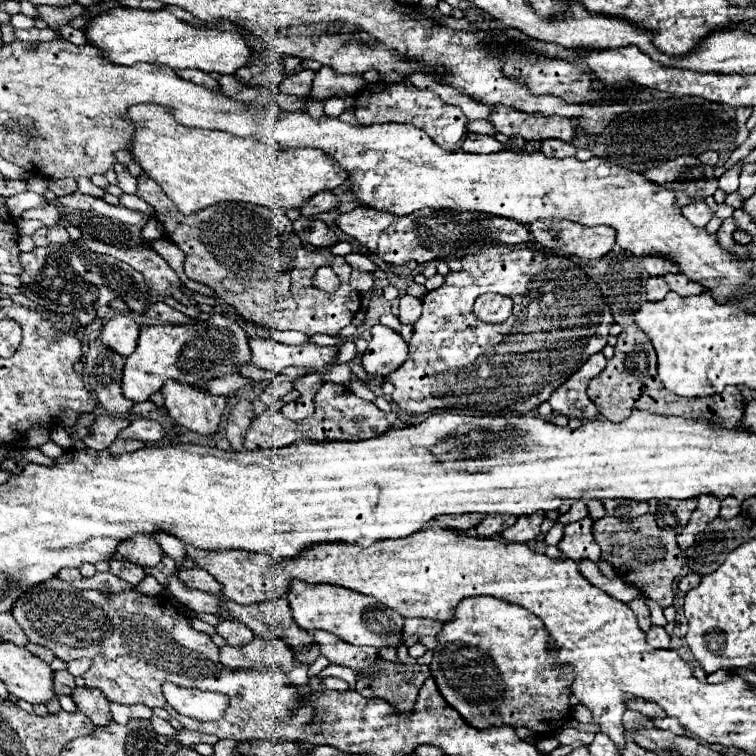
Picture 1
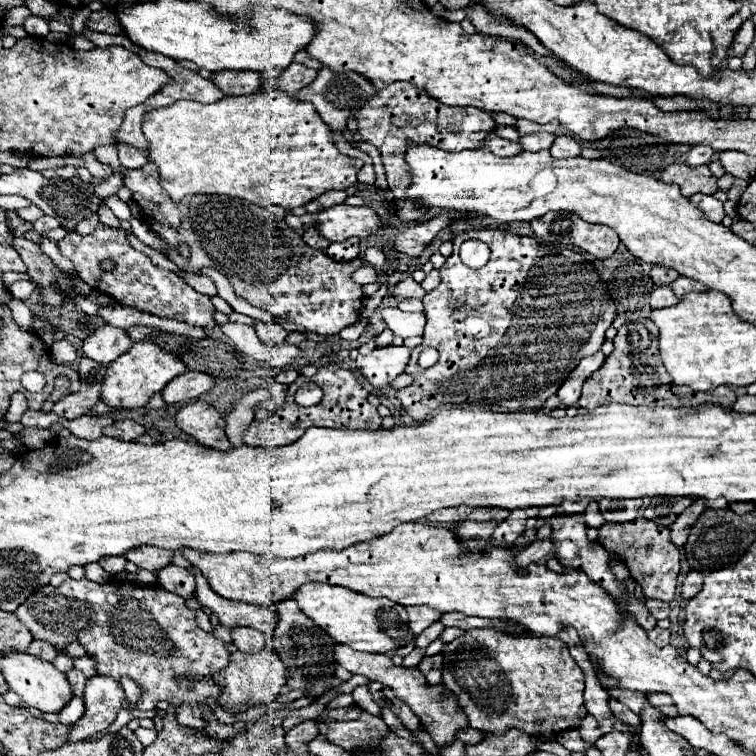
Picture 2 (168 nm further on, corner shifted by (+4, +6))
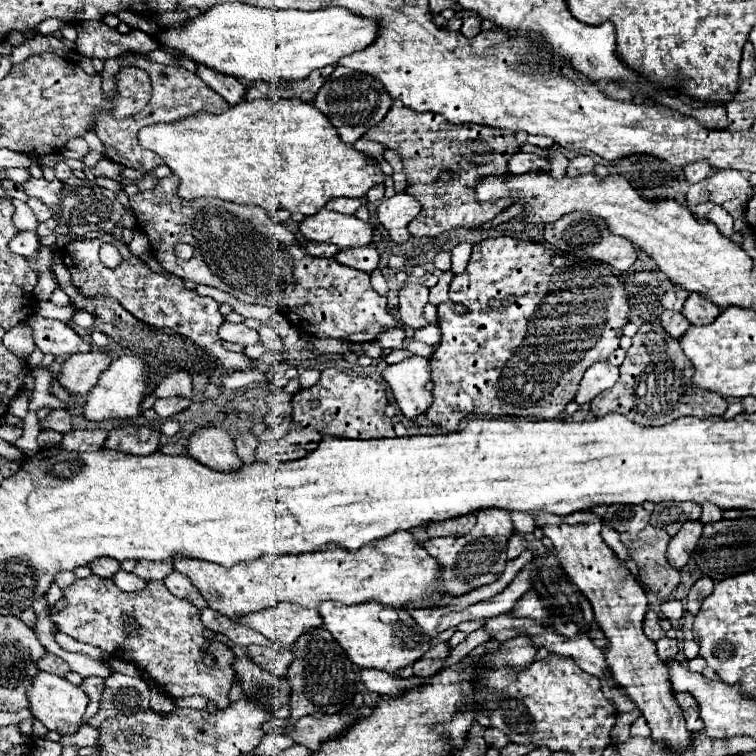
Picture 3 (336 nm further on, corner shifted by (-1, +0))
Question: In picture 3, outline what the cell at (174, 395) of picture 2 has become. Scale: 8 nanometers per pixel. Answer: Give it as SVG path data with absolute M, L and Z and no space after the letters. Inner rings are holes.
M174 396L174 398L158 398L158 400L154 402L152 408L154 408L154 412L156 412L158 416L162 416L162 418L170 418L170 416L174 416L174 414L186 410L188 406L190 406L190 400Z

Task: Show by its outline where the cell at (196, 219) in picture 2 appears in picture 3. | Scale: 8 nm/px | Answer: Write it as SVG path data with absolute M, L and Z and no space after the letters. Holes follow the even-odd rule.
M176 174L162 178L154 190L138 192L130 198L130 208L136 214L138 228L146 232L152 256L160 262L160 266L184 280L192 280L196 284L206 284L236 296L246 304L264 304L288 316L294 322L298 332L306 332L316 338L338 338L346 342L372 342L384 330L400 328L402 324L394 320L394 316L386 310L386 298L378 296L370 286L370 276L366 272L348 268L338 264L334 258L314 258L306 254L306 248L298 246L292 232L286 230L284 224L274 222L268 212L260 206L246 206L236 202L226 202L218 198L198 198L198 200L182 200L174 192L178 190L180 180ZM186 242L194 248L194 256L190 260L180 260L174 254L174 246Z

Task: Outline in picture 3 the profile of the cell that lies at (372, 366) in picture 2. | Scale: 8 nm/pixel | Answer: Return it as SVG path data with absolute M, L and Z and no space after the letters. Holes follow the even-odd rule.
M410 356L400 364L392 364L382 372L384 380L390 384L392 394L410 420L426 414L432 404L432 392L426 392L424 384L430 380L430 364L422 356Z

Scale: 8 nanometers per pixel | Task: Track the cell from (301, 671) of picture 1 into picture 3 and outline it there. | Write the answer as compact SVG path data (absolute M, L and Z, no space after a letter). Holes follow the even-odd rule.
M189 696L174 699L174 703L181 708L204 709L206 707L207 699L202 696Z

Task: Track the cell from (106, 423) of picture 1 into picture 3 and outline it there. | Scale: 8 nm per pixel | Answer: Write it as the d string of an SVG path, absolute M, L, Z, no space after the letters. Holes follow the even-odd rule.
M72 430L64 434L60 448L68 452L88 452L100 450L104 446L106 432L104 430Z

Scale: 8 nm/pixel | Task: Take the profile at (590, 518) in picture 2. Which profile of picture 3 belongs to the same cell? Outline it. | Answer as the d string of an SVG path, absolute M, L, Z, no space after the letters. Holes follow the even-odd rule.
M602 530L602 538L604 538L604 542L616 552L616 556L620 558L620 562L624 564L626 560L630 560L630 554L626 552L626 546L620 542L620 538L618 538L618 532L612 532L612 530Z

